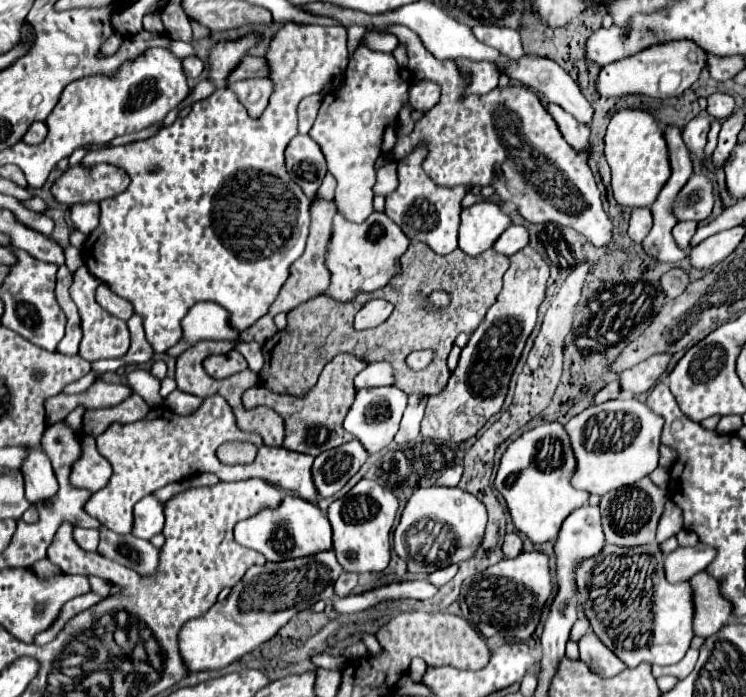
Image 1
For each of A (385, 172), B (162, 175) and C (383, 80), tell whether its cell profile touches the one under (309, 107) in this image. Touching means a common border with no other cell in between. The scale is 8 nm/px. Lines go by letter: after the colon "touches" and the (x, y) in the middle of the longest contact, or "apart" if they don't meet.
A: apart
B: touches (297, 107)
C: touches (316, 114)

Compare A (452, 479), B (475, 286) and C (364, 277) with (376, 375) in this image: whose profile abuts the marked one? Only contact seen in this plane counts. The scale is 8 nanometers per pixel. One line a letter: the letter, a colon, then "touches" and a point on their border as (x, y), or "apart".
A: apart
B: touches (389, 366)
C: apart

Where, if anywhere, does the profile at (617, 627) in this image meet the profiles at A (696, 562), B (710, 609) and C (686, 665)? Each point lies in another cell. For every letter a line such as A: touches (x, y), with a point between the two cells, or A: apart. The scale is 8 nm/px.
A: touches (665, 575)
B: touches (693, 607)
C: touches (673, 663)

